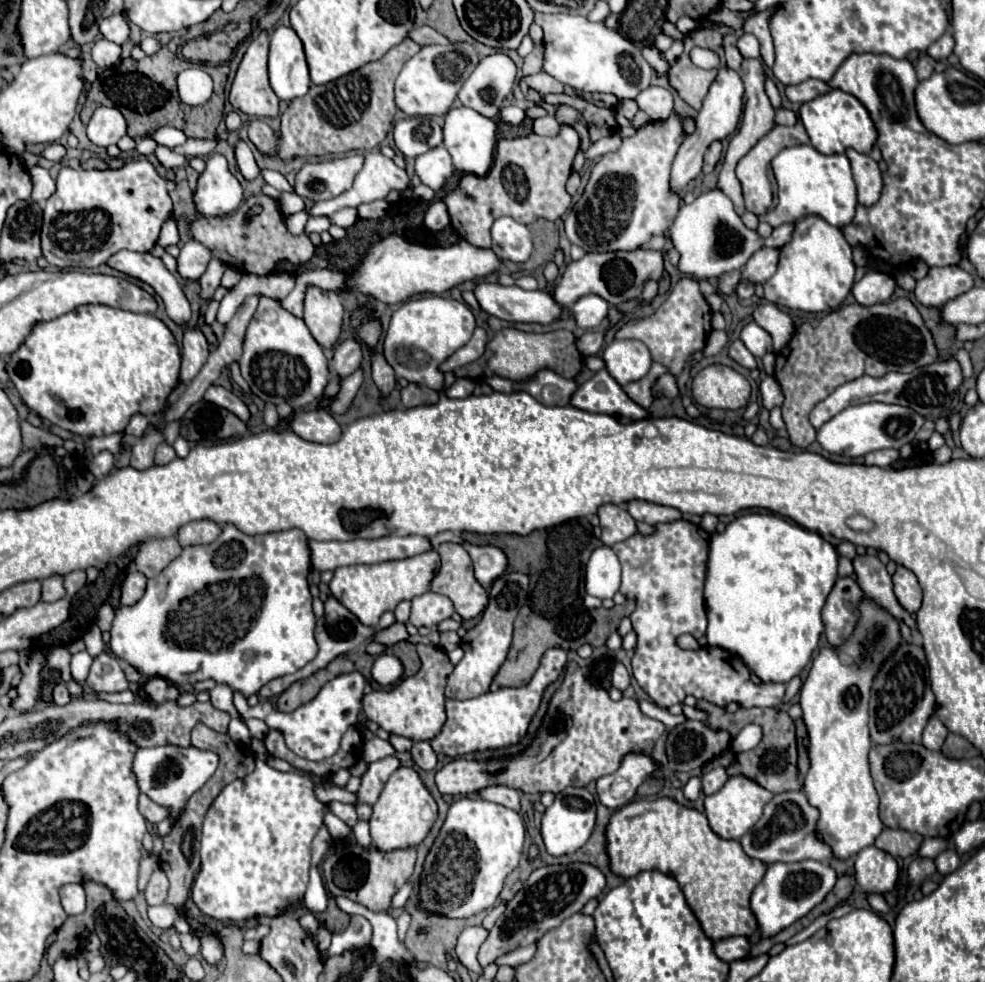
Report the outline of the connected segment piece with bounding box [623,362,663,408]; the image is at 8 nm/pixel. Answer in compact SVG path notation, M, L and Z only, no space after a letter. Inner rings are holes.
M653 362L645 378L641 378L641 380L637 380L637 382L631 382L631 384L623 386L623 390L625 390L625 394L627 394L633 402L637 402L637 404L643 406L643 408L649 408L649 406L653 404L653 390L651 390L651 388L653 388L655 380L662 374L663 366Z

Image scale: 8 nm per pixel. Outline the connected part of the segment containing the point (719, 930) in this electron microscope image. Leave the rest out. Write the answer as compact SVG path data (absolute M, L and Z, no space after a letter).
M671 798L635 800L609 816L605 830L609 868L621 878L643 870L659 870L677 880L685 900L711 940L755 934L749 894L763 878L765 864L749 858L737 840L723 840L711 832L707 816Z

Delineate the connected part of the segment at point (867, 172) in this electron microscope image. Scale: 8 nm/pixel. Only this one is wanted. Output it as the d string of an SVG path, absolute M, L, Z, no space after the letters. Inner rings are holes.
M853 148L845 150L845 156L851 162L853 168L853 178L857 184L857 198L861 204L871 206L879 200L881 196L881 188L883 188L883 180L881 180L881 170L877 166L877 162L869 156L869 154L861 154Z

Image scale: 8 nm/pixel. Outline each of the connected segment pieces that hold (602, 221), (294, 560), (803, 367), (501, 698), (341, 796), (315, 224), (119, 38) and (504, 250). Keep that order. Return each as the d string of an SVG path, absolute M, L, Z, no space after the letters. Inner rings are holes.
M669 114L669 118L665 120L653 120L641 126L633 136L623 138L619 150L605 154L593 166L583 196L565 216L563 224L569 242L581 246L585 252L617 252L617 250L637 250L649 238L663 234L671 226L671 216L675 216L681 204L681 198L677 194L671 194L669 190L669 172L683 138L685 130L681 116Z
M227 524L227 526L223 526L223 532L221 532L221 536L215 540L215 542L211 542L211 544L205 544L205 546L189 546L189 548L183 548L183 554L179 556L179 558L175 558L157 578L151 578L149 582L147 582L147 590L145 590L145 596L139 600L139 602L135 602L133 606L121 606L117 612L115 612L115 620L113 620L113 626L111 626L111 640L109 640L109 646L111 646L111 652L119 658L119 660L125 660L125 662L129 662L133 668L137 668L137 672L141 674L141 676L147 676L147 678L153 678L153 676L161 676L161 678L165 678L165 680L169 680L169 682L173 682L173 684L195 684L195 682L199 682L199 680L207 680L207 678L213 678L215 682L225 682L225 684L229 684L233 690L239 690L239 692L243 692L245 696L251 696L251 694L255 694L255 692L259 692L259 688L263 686L263 684L267 684L267 682L271 682L271 680L275 680L275 678L279 678L279 676L287 676L287 674L293 674L293 672L297 672L299 668L303 668L307 662L311 662L313 658L315 658L315 652L317 652L317 644L315 644L315 638L313 638L313 630L315 630L315 616L313 616L313 610L311 610L311 592L309 592L309 584L307 584L307 574L309 574L309 552L307 552L307 536L303 534L303 530L297 530L297 528L293 528L293 530L283 530L283 532L271 532L271 534L263 534L263 536L247 536L247 534L243 534L243 532L239 532L235 526L231 526L231 524ZM163 598L181 598L181 618L183 618L183 622L181 622L181 626L183 626L183 630L181 630L181 634L179 634L179 614L177 614L177 610L167 618L165 614L163 614L163 610L161 610L161 600ZM159 610L161 610L161 614L159 614ZM157 614L159 614L159 622L163 624L165 620L167 620L167 624L163 626L163 638L177 638L177 640L165 640L167 642L167 646L159 646L159 642L155 642L155 638L153 638L153 630L151 630L151 626L153 626L153 622L155 622L155 618L157 618ZM167 648L167 650L165 650Z
M899 298L893 302L883 302L875 304L871 308L863 308L859 304L849 304L841 306L833 312L829 312L819 326L811 324L801 324L789 344L777 352L777 362L775 362L775 378L783 390L783 422L789 432L789 440L793 446L803 448L805 440L815 440L815 428L809 424L809 412L815 408L817 402L825 400L841 382L851 382L863 374L869 376L883 376L887 372L911 372L919 366L933 364L937 360L939 352L933 344L933 336L923 324L921 314L917 308L907 300Z
M549 648L543 654L537 672L533 674L533 678L525 686L499 688L497 692L485 692L485 694L481 694L477 698L471 698L471 700L447 698L445 700L447 720L445 720L441 732L435 738L431 738L433 750L455 758L455 756L461 756L461 754L467 754L467 752L477 752L477 750L487 750L487 748L501 748L501 746L509 746L509 744L519 742L525 736L527 726L529 726L533 714L539 708L543 690L547 688L547 684L551 684L553 680L559 678L565 664L567 664L565 650Z
M337 786L327 788L316 787L315 794L317 794L319 801L324 804L328 804L331 801L339 801L345 804L354 805L356 801L356 793L349 792L344 788L338 788Z
M319 216L319 218L311 218L311 220L307 222L305 232L307 232L307 234L311 234L311 232L321 234L321 232L323 232L323 230L327 230L329 226L331 226L331 220L329 220L327 216Z
M119 14L119 16L109 16L107 20L103 20L103 22L101 22L101 34L103 34L107 40L115 42L115 44L123 44L123 42L129 38L129 26L127 26L123 14Z
M505 216L495 220L491 228L491 236L493 236L491 250L501 260L511 260L511 262L529 260L533 244L531 244L531 232L527 230L527 226Z

